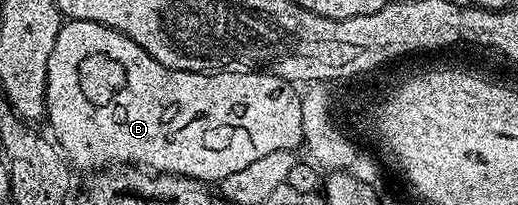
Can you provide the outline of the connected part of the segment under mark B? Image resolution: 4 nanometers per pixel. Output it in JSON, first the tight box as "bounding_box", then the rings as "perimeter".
{"bounding_box":[46,20,304,182],"perimeter":[[[67,20],[62,25],[57,34],[57,42],[53,42],[53,54],[49,54],[49,70],[47,71],[47,114],[46,119],[51,120],[50,135],[57,141],[58,147],[69,157],[70,163],[76,169],[79,168],[95,168],[91,170],[107,170],[116,164],[119,166],[126,165],[128,162],[139,162],[135,160],[147,160],[146,167],[154,170],[159,174],[170,174],[173,176],[188,176],[194,180],[201,180],[204,182],[222,182],[225,178],[229,178],[229,174],[235,173],[237,170],[242,170],[244,166],[249,166],[253,162],[257,162],[257,158],[265,158],[265,154],[273,154],[273,150],[285,150],[290,152],[298,149],[304,143],[302,134],[302,116],[301,116],[301,102],[299,101],[299,93],[294,83],[282,80],[276,76],[271,75],[270,72],[186,72],[185,70],[173,70],[158,64],[148,52],[141,46],[137,46],[137,42],[133,42],[128,36],[123,33],[115,31],[113,28],[107,28],[103,24],[97,22],[89,22],[88,20]]]}

